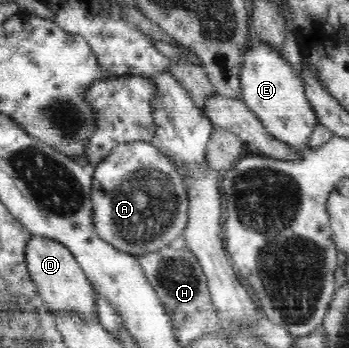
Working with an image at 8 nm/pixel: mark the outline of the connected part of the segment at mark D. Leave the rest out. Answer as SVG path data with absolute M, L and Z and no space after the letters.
M30 234L26 264L35 284L34 289L42 297L43 306L52 314L53 319L60 320L62 316L68 316L82 320L83 324L100 324L95 288L64 245Z

